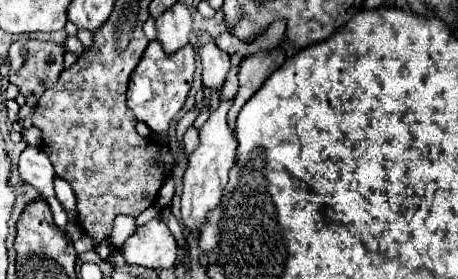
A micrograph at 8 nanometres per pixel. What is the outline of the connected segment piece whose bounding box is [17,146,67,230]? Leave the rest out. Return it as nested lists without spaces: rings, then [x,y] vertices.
[[[27,146],[21,152],[17,168],[19,168],[21,180],[31,184],[41,194],[41,198],[51,206],[53,220],[63,230],[67,224],[67,212],[63,210],[61,202],[57,200],[57,196],[53,192],[53,166],[51,166],[49,158],[45,156],[45,152],[37,146]]]

